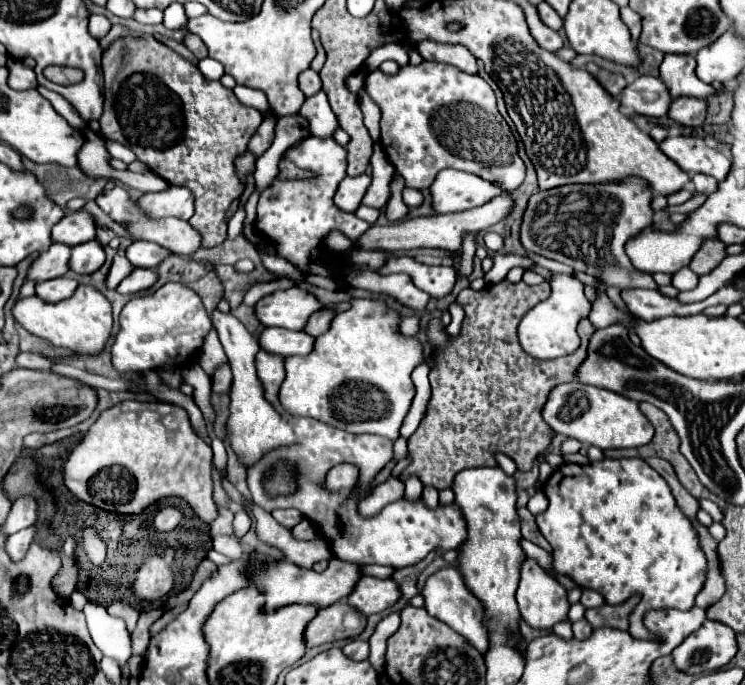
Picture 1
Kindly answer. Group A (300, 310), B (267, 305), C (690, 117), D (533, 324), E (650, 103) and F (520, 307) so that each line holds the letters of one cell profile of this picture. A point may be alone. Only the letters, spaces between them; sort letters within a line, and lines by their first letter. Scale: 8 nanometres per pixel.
A B
C
D
E
F

